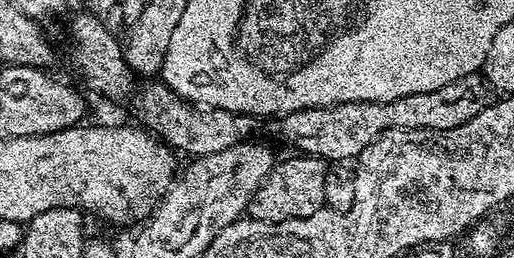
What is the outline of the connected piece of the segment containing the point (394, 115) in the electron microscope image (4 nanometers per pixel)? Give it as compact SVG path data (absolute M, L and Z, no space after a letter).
M469 75L458 78L440 89L432 89L432 93L412 93L408 97L396 97L383 103L337 103L335 107L309 107L303 111L294 111L285 116L286 139L303 155L317 155L327 161L333 159L357 160L361 151L368 148L376 137L385 130L442 130L455 129L476 117L489 104L490 91L483 76Z

